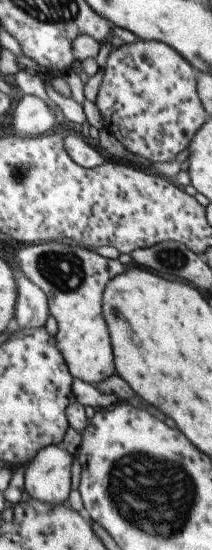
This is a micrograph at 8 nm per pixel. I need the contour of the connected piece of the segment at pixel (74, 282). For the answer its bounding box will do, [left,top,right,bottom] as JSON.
[16,241,125,386]

